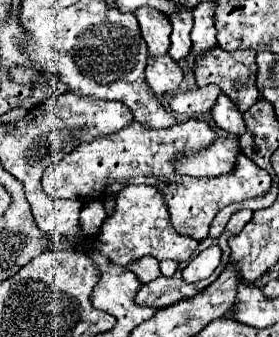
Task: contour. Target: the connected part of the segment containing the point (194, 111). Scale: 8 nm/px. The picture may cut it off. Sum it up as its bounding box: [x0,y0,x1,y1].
[168,85,220,115]

